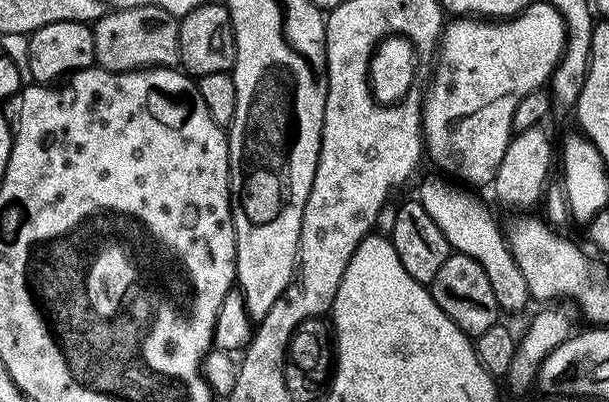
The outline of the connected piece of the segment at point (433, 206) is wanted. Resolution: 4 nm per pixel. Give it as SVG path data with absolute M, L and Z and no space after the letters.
M447 179L444 180L426 181L420 188L418 202L428 211L430 218L438 222L438 230L446 234L448 245L453 253L469 256L474 262L478 262L478 266L482 266L482 270L486 270L486 278L490 278L490 287L493 288L494 295L498 297L501 313L522 311L527 304L530 304L526 274L522 274L508 246L505 229L500 229L495 214L478 197L471 196L471 194L476 194Z

